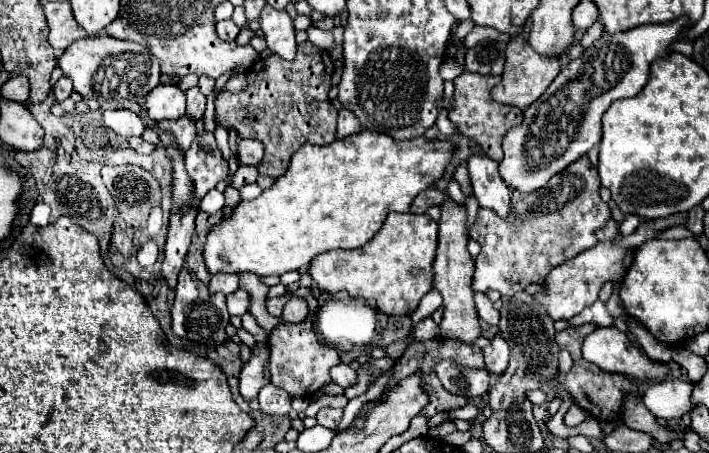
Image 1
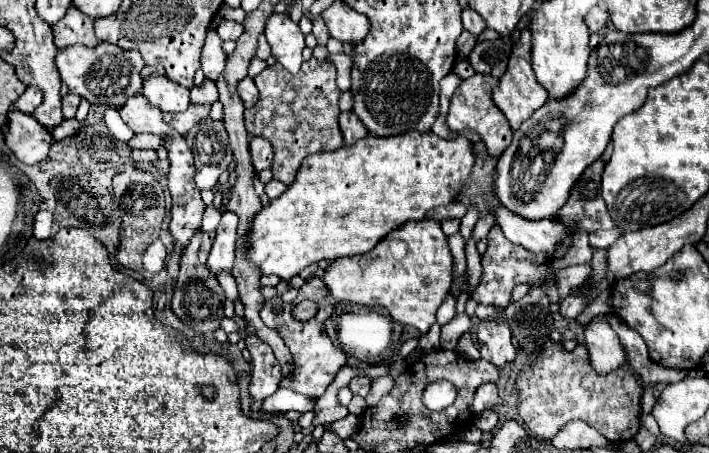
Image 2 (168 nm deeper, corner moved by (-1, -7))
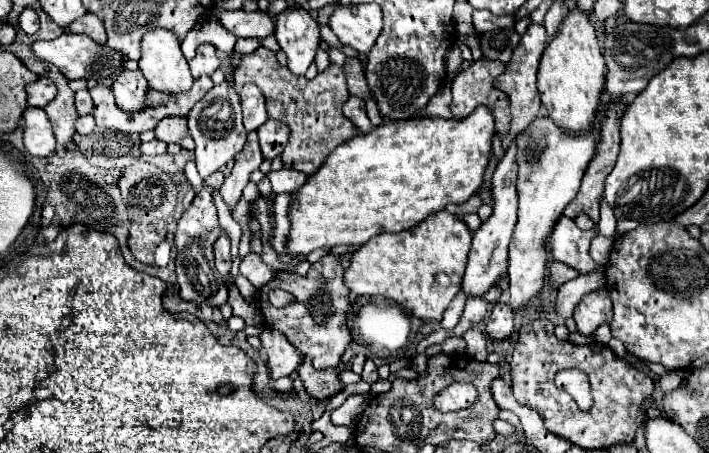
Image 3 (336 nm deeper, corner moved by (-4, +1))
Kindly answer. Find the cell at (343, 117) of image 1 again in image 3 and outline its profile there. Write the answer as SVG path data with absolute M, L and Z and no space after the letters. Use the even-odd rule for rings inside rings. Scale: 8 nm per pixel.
M350 96L348 102L344 104L342 112L344 112L344 116L346 116L348 120L354 122L354 126L358 126L360 132L370 132L370 130L374 128L374 126L370 124L368 116L366 116L366 102L364 102L362 98Z

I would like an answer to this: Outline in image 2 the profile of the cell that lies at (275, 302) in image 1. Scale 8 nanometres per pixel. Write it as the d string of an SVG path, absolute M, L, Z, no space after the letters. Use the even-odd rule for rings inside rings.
M313 278L313 280L309 280L307 284L303 284L303 286L299 288L297 302L299 302L299 300L315 300L317 306L319 306L317 316L311 318L309 322L297 322L297 320L293 320L291 310L293 310L295 304L285 304L281 298L273 298L273 300L265 302L265 306L263 306L263 310L261 310L261 320L263 320L269 328L279 330L281 338L285 340L285 346L289 348L289 352L291 352L291 356L293 356L291 374L281 378L281 382L279 382L281 388L291 388L293 392L299 392L299 394L303 394L303 396L319 398L319 396L325 392L325 388L333 382L335 374L345 366L347 356L345 356L345 352L343 352L341 348L337 348L337 346L331 342L331 338L329 338L329 336L325 334L325 330L323 330L325 318L329 318L331 312L333 312L333 304L329 302L329 292L327 292L323 280L321 280L321 278ZM275 306L281 306L283 312L277 314L277 312L275 312Z

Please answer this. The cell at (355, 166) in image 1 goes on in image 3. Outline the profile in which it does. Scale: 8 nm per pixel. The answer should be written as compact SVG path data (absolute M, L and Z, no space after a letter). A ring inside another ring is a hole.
M478 106L470 116L466 118L440 118L440 116L422 116L422 118L410 118L410 120L402 120L402 122L384 122L378 128L374 128L368 134L358 134L356 138L348 140L346 144L340 144L334 152L330 152L326 164L306 180L306 184L294 194L294 202L290 206L290 236L288 236L288 250L292 254L308 254L316 248L322 246L338 246L338 244L354 244L354 246L362 246L366 244L372 236L384 234L384 232L402 232L408 230L412 226L416 226L418 222L426 220L432 212L440 212L446 208L446 204L462 204L466 202L472 194L476 194L484 182L484 170L488 166L488 160L492 156L492 138L496 134L494 128L494 116L486 106Z

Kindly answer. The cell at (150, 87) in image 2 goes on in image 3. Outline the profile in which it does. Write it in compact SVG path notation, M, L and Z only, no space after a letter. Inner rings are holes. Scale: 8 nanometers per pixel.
M154 28L142 36L142 56L138 60L138 68L148 84L160 92L186 92L194 82L178 36L166 28Z

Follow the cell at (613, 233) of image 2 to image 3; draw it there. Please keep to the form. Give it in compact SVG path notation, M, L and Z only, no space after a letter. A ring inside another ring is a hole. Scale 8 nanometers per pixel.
M562 216L548 240L552 248L552 256L558 262L568 264L570 268L578 270L580 274L596 272L600 266L588 254L590 240L596 236L596 230L580 230L574 220Z

